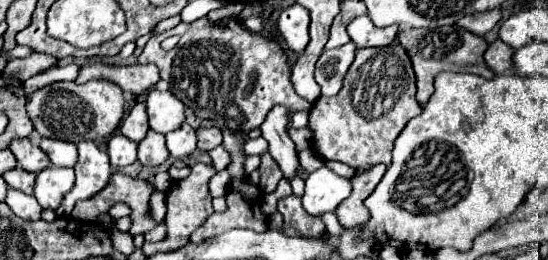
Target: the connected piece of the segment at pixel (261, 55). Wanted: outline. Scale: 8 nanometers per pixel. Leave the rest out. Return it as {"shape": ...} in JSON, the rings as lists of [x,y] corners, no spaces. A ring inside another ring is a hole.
{"shape":[[[207,18],[195,20],[191,24],[179,24],[159,36],[151,36],[145,44],[139,64],[155,64],[161,70],[161,78],[169,82],[169,92],[175,94],[187,108],[191,108],[199,118],[215,120],[223,132],[223,146],[231,154],[231,164],[227,172],[231,174],[231,192],[227,194],[227,210],[213,212],[203,226],[191,234],[191,242],[199,244],[211,236],[233,228],[249,228],[263,232],[269,222],[259,206],[247,202],[243,188],[247,186],[249,174],[243,168],[245,152],[243,144],[251,128],[257,128],[271,106],[281,104],[289,112],[309,112],[311,104],[299,98],[291,84],[291,68],[287,64],[287,54],[281,46],[265,36],[251,32],[237,18],[227,24],[213,24]],[[167,36],[179,36],[179,44],[171,50],[163,50],[161,42]]]}

